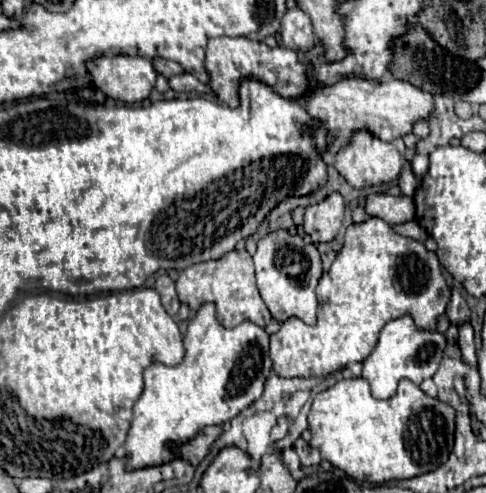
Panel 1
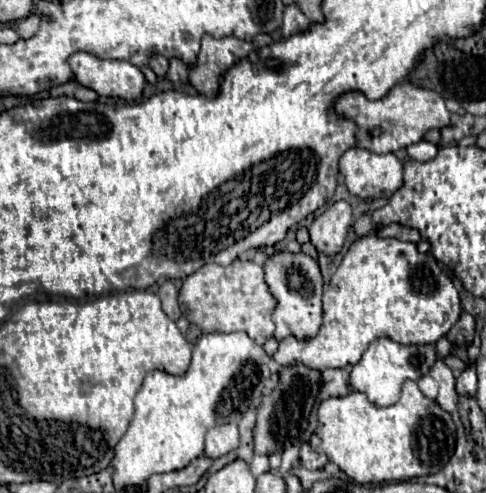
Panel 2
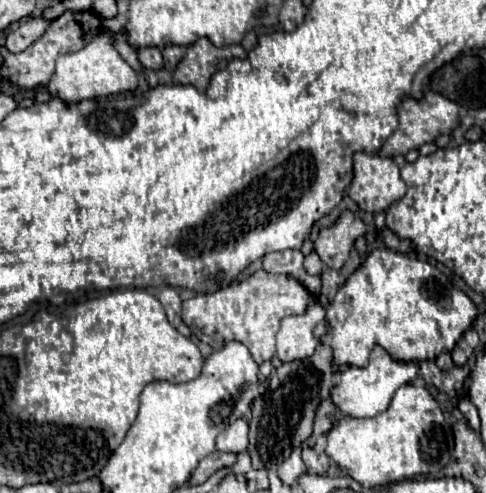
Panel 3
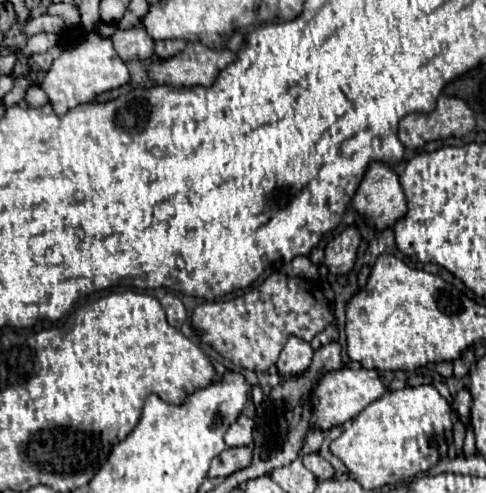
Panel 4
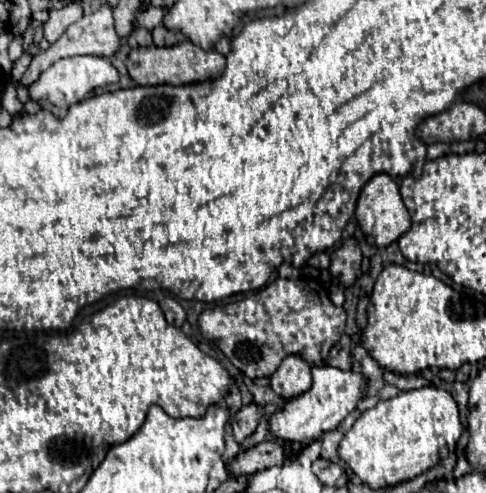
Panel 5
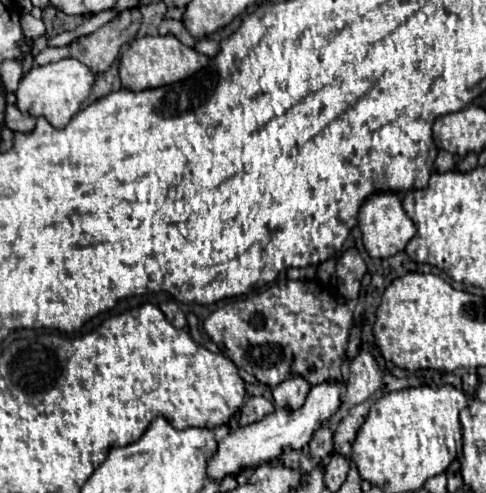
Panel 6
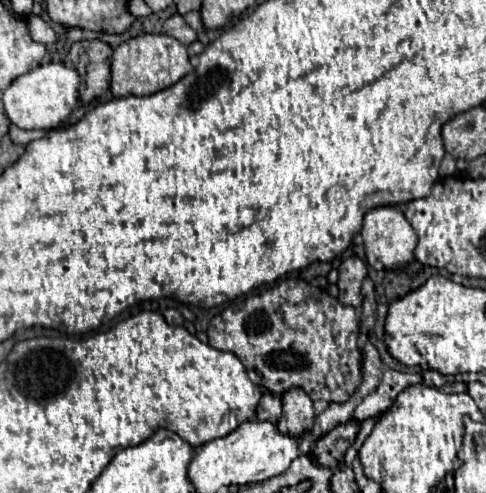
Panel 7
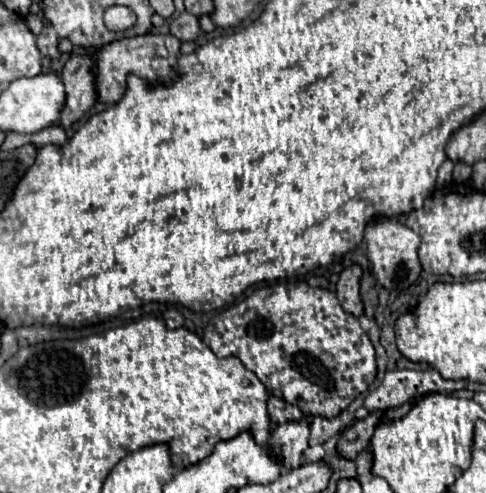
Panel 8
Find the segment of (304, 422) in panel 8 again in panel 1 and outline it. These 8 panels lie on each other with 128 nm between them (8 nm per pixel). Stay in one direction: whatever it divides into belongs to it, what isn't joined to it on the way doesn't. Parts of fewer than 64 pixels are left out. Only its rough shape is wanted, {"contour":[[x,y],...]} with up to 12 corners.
{"contour":[[284,228],[258,240],[256,282],[272,318],[316,324],[316,246]]}

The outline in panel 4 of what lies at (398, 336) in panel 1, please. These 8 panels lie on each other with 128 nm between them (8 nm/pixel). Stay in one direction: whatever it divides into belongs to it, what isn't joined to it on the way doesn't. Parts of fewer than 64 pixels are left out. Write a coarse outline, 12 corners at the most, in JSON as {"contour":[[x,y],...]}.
{"contour":[[340,368],[316,388],[316,428],[358,416],[388,392],[378,370]]}

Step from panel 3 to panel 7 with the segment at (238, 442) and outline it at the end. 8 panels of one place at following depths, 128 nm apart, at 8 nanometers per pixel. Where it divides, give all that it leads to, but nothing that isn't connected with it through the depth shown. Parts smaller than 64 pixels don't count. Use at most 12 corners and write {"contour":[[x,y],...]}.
{"contour":[[264,394],[256,408],[256,420],[278,422],[280,398]]}

